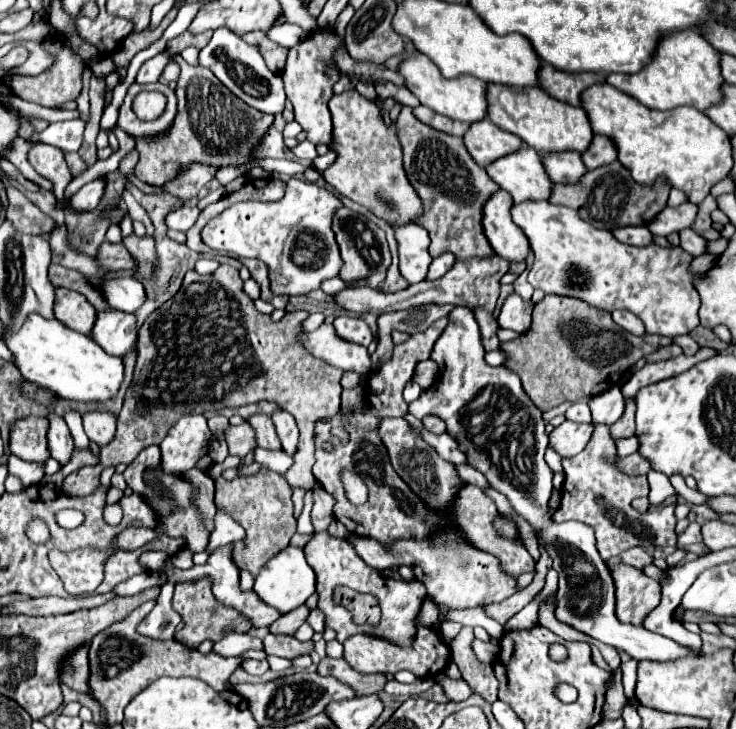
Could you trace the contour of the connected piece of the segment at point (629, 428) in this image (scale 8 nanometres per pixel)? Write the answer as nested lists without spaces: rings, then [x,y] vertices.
[[[626,400],[626,412],[624,412],[624,418],[620,418],[616,424],[610,426],[610,436],[612,440],[620,440],[620,438],[630,438],[634,436],[636,432],[636,426],[634,426],[634,400]]]

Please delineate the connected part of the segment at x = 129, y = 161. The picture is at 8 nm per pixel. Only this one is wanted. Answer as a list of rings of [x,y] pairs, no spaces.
[[[132,150],[130,154],[126,154],[126,156],[122,158],[122,162],[120,162],[120,172],[128,176],[130,172],[134,172],[136,162],[138,162],[138,154],[136,154],[136,150]]]

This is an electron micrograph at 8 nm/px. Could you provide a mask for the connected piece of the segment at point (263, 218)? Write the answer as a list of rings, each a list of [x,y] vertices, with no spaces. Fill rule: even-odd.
[[[298,178],[286,180],[284,188],[286,194],[280,202],[238,202],[226,208],[206,224],[202,240],[214,250],[266,262],[276,294],[308,294],[320,288],[324,278],[338,276],[342,260],[332,232],[332,216],[342,202],[332,192]]]

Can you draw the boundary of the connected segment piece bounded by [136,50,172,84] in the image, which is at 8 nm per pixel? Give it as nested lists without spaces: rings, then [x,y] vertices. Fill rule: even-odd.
[[[164,50],[164,52],[160,52],[158,56],[154,56],[154,58],[146,60],[146,62],[142,64],[142,68],[138,70],[136,82],[140,82],[140,84],[158,82],[158,78],[160,78],[160,74],[162,74],[164,66],[166,66],[170,60],[172,60],[172,54],[170,54],[168,50]]]

